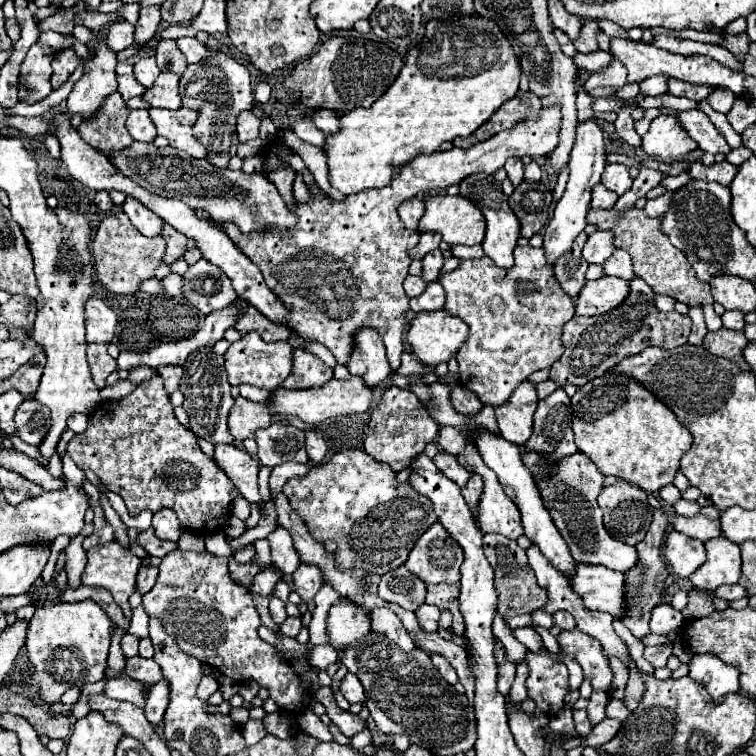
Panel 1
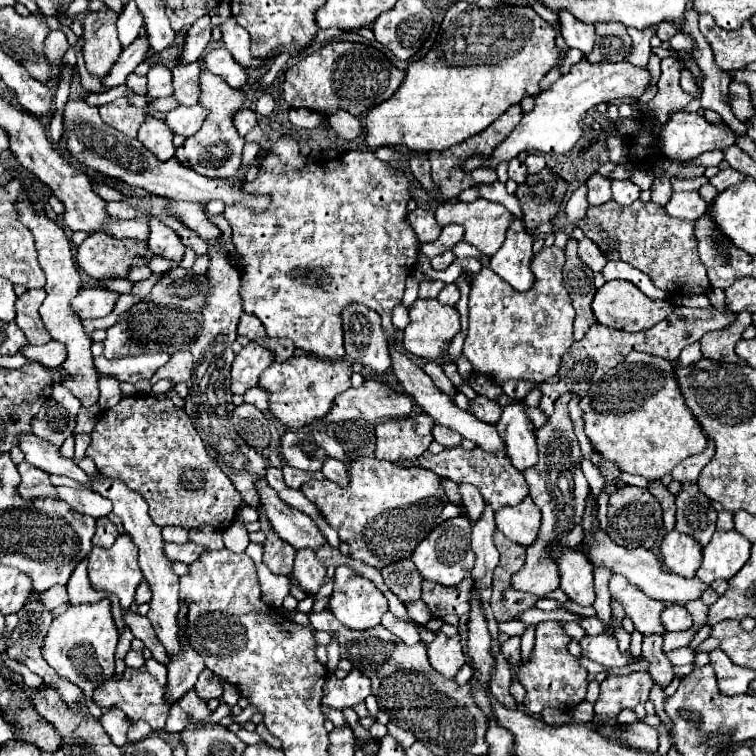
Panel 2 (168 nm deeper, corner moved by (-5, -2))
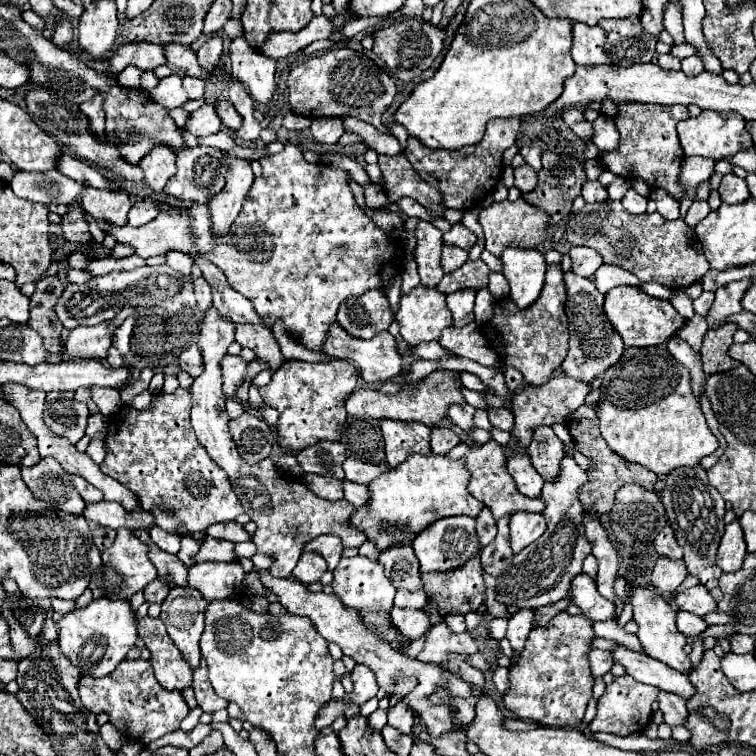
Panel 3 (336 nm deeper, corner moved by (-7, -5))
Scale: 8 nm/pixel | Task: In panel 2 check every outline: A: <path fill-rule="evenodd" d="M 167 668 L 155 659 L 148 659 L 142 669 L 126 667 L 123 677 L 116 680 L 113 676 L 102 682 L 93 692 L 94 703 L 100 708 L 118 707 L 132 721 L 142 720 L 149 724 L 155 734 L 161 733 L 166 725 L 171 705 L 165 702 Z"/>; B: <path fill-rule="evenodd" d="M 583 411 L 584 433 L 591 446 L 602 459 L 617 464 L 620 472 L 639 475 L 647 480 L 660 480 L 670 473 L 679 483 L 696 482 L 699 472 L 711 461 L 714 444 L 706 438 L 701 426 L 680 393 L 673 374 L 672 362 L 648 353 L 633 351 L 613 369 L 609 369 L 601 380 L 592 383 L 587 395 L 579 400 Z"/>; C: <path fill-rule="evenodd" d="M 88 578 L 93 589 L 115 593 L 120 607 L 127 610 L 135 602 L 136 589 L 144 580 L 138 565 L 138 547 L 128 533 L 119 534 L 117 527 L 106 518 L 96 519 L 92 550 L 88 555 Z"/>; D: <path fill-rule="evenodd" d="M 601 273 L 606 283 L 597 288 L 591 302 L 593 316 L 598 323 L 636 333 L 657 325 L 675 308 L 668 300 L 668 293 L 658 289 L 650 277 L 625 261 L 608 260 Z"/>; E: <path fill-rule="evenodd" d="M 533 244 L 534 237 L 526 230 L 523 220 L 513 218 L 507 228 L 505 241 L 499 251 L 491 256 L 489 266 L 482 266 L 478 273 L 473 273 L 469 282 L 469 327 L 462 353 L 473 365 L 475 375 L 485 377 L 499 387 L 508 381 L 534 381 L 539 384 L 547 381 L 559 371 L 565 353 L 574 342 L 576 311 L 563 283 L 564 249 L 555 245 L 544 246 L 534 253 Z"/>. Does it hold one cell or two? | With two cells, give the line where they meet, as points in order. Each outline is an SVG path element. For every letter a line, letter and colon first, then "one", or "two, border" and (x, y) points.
A: one
B: two, border (708, 440), (703, 450), (684, 458), (670, 473)
C: two, border (120, 534), (107, 548), (92, 547)
D: two, border (606, 282), (614, 278), (622, 278), (632, 282), (650, 298), (667, 300)
E: two, border (534, 253), (529, 261), (534, 281), (526, 290), (512, 288), (487, 266)

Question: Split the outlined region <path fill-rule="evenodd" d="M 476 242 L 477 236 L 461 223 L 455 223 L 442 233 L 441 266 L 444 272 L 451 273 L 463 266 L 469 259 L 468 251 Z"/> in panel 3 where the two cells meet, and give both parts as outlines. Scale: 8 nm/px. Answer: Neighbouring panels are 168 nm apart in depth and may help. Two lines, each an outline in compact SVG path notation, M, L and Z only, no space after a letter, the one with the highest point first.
M455 223L446 233L442 233L442 243L451 244L462 250L471 250L476 242L477 236L461 223Z
M442 243L441 266L445 273L454 272L459 269L469 259L468 250Z

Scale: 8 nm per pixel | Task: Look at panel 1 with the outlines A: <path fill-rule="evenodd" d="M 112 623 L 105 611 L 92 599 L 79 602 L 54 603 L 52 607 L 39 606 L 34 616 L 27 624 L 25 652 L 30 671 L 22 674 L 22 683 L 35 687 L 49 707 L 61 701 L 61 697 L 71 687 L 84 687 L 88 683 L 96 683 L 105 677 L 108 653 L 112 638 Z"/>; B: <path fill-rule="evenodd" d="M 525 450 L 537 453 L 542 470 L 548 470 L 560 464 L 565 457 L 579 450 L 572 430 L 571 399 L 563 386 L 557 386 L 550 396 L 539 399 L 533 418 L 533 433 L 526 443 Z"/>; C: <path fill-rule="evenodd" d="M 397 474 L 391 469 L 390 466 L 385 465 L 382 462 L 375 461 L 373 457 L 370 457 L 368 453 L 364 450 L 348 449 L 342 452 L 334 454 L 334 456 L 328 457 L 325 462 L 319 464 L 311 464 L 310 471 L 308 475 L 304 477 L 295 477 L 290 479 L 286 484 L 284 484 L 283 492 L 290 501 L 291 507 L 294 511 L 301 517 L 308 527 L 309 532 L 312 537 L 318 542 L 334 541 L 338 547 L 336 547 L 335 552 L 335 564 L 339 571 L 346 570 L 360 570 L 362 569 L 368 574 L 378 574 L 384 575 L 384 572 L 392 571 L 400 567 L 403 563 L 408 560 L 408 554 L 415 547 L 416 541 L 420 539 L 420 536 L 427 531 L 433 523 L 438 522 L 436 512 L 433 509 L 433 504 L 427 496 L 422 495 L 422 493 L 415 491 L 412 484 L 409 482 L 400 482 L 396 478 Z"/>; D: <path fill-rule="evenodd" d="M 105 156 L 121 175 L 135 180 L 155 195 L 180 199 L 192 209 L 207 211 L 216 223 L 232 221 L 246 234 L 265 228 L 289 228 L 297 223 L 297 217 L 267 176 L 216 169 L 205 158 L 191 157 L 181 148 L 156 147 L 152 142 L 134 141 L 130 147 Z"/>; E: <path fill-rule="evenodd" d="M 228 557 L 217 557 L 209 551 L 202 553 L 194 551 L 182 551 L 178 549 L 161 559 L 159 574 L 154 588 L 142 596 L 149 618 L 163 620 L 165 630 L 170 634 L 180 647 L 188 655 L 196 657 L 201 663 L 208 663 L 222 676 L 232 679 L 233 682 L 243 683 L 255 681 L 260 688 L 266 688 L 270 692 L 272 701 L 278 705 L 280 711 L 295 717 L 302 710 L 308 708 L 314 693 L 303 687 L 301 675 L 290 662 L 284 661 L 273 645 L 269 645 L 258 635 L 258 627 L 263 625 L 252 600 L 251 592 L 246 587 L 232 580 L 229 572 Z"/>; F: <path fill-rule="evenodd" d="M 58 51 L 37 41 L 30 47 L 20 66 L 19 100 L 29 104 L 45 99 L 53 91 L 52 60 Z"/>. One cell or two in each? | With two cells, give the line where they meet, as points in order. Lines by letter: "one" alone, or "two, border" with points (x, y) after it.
A: one
B: one
C: one
D: one
E: one
F: one

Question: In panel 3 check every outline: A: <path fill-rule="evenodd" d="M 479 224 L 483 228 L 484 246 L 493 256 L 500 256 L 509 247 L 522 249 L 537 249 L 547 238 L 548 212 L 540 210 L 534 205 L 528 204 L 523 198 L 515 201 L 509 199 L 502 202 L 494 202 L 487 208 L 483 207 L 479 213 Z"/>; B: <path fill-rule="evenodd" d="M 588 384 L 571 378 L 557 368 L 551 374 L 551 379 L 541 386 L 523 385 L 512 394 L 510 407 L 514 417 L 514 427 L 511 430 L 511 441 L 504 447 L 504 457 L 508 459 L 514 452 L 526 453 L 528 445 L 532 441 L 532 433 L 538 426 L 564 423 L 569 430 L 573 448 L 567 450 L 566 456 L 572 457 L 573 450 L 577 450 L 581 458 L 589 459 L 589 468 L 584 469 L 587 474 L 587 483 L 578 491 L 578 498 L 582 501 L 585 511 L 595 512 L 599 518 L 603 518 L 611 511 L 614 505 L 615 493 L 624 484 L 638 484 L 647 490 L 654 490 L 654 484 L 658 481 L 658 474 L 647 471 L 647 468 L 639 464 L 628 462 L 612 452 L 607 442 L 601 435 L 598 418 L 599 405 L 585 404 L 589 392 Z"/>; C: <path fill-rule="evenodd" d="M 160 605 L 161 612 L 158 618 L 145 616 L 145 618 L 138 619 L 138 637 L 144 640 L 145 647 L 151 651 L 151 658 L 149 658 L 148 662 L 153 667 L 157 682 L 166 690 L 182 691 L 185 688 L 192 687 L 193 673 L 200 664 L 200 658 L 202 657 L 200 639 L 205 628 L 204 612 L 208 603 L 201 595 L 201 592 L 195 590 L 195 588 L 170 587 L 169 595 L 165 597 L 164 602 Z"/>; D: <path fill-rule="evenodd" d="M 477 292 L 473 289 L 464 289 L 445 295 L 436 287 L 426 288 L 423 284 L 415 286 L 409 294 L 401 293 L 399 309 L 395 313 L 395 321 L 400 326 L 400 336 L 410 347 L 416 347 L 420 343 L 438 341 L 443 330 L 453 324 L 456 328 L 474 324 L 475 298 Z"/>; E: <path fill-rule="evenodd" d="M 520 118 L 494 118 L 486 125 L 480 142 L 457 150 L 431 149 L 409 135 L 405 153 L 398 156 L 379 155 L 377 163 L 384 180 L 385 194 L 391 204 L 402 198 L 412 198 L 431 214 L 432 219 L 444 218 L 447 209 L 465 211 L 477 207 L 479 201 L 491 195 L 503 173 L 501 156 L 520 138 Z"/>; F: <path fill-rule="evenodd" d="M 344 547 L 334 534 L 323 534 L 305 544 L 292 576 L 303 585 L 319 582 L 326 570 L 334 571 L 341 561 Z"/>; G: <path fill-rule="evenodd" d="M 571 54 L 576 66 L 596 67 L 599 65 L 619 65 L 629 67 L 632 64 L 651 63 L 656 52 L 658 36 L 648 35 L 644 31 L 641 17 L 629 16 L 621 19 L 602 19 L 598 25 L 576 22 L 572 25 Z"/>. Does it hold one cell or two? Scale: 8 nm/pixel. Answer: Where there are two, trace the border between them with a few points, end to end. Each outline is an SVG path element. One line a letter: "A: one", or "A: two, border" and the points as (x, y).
A: one
B: two, border (584, 404), (579, 405), (564, 422)
C: two, border (158, 618), (162, 621), (167, 635), (193, 671)
D: two, border (446, 295), (445, 303), (451, 313), (453, 323)
E: two, border (404, 153), (411, 167), (423, 179), (440, 191), (443, 202), (448, 208)
F: two, border (304, 551), (316, 551), (326, 561), (328, 569)
G: two, border (597, 25), (604, 31), (605, 51), (613, 64)

